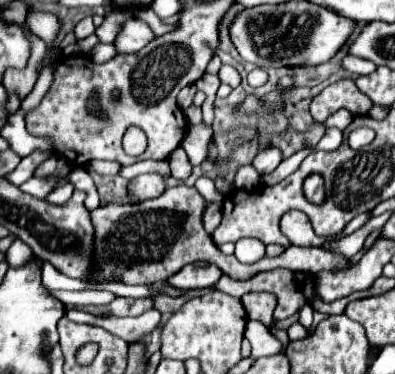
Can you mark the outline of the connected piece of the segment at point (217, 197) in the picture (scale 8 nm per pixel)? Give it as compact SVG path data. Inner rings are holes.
M200 178L200 180L196 180L196 190L206 198L206 202L222 202L224 200L224 196L220 194L220 190L214 186L214 182L212 180L208 180L208 178Z

